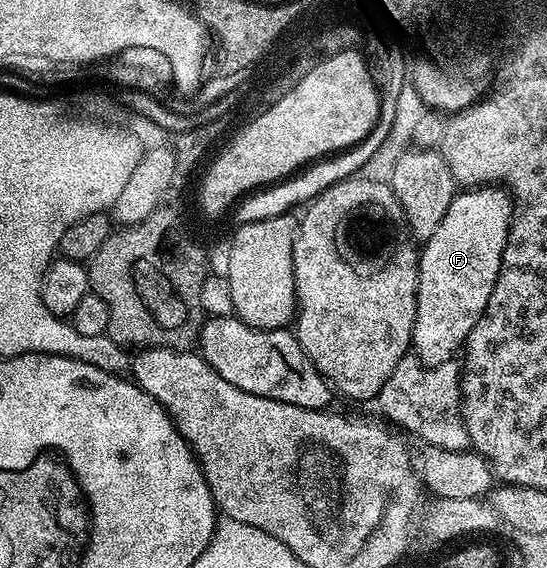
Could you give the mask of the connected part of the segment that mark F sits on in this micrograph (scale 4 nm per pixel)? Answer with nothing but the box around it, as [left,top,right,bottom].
[410,184,512,366]

